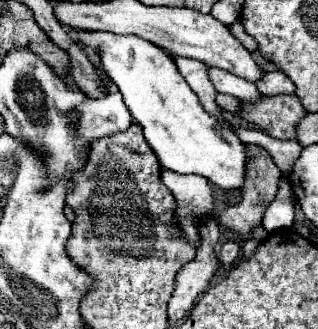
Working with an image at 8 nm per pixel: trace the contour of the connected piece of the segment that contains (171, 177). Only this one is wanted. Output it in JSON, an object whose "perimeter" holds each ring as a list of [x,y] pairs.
{"perimeter":[[[162,170],[162,182],[170,188],[170,192],[176,198],[178,206],[178,232],[184,240],[190,244],[196,244],[200,238],[198,230],[198,218],[202,218],[204,212],[212,212],[214,200],[212,200],[212,186],[204,176],[182,176],[170,170]]]}

